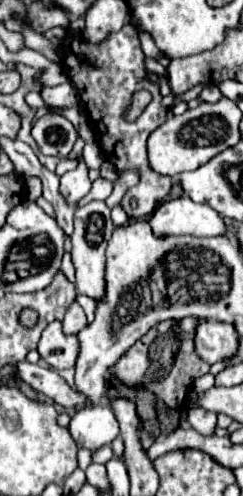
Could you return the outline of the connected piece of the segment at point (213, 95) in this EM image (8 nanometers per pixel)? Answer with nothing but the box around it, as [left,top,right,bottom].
[200,84,224,102]

